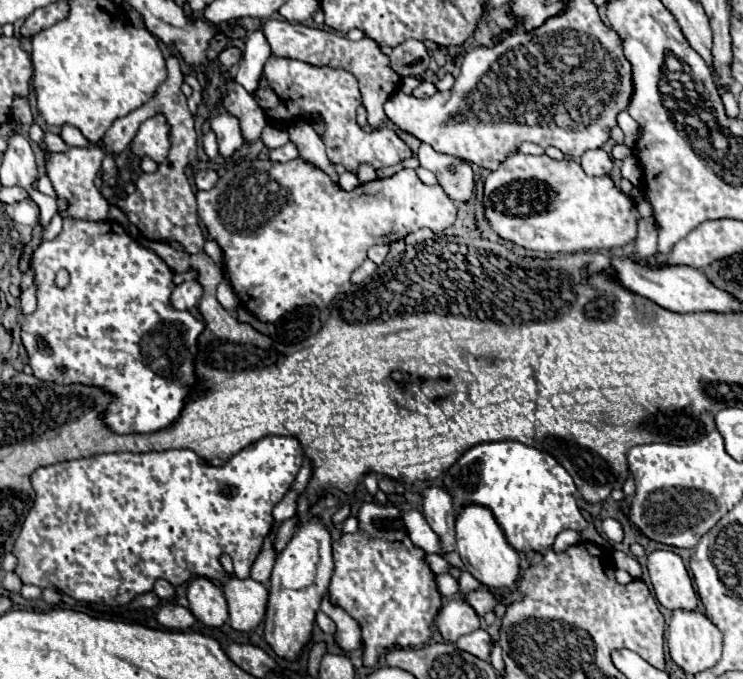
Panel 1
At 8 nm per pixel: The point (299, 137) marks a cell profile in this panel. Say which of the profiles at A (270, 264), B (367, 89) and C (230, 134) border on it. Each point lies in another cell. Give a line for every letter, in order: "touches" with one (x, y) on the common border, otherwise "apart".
A: touches (318, 169)
B: apart
C: apart

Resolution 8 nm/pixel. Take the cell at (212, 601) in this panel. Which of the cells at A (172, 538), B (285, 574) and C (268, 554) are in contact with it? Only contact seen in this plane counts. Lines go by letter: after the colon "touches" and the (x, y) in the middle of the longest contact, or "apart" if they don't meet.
A: touches (197, 576)
B: apart
C: apart

